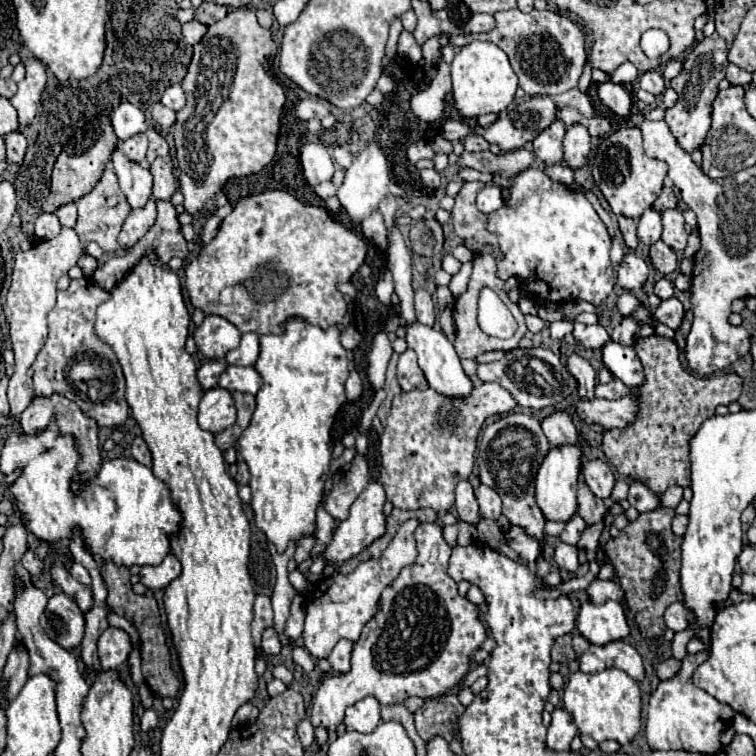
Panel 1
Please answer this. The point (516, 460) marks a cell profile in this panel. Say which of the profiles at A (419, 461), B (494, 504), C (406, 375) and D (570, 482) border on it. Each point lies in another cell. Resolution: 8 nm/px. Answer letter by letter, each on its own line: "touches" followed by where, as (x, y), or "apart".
A: touches (476, 448)
B: touches (495, 492)
C: apart
D: touches (534, 486)

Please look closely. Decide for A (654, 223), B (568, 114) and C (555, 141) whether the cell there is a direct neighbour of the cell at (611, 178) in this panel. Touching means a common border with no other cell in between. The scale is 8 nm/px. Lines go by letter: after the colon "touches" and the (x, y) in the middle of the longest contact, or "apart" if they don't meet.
A: touches (643, 212)
B: apart
C: apart

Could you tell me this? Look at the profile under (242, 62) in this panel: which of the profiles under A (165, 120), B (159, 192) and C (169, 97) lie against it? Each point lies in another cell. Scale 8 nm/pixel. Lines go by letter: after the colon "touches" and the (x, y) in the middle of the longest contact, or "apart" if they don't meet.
A: touches (175, 121)
B: touches (177, 180)
C: touches (185, 97)

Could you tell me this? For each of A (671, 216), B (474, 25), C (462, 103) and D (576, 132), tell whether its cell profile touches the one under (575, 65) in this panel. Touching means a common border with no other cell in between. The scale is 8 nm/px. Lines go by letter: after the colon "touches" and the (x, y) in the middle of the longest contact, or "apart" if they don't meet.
A: apart
B: touches (485, 31)
C: touches (507, 56)
D: apart

